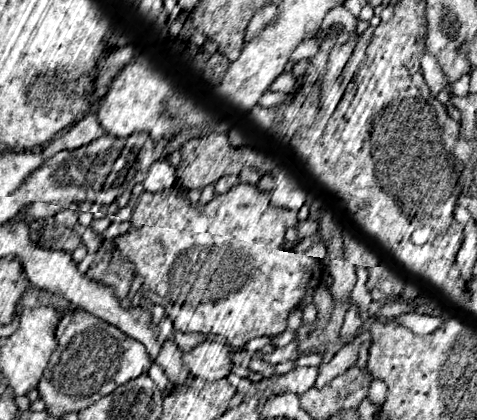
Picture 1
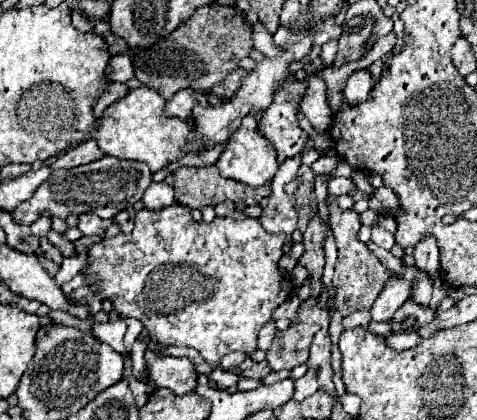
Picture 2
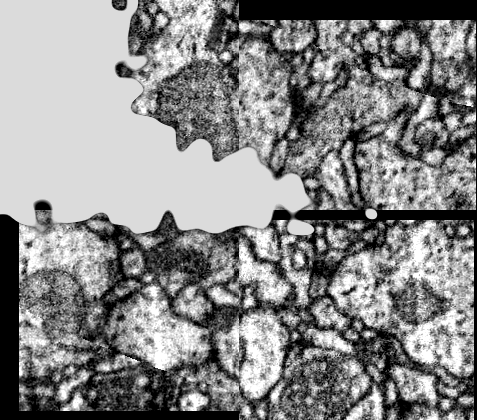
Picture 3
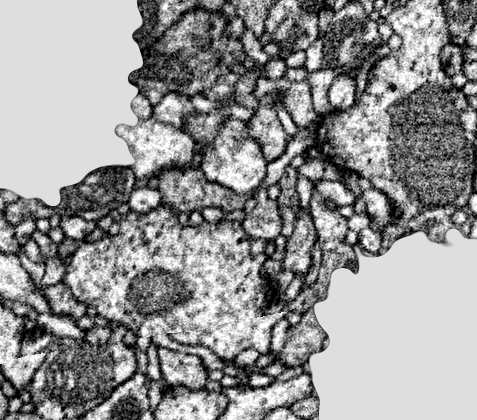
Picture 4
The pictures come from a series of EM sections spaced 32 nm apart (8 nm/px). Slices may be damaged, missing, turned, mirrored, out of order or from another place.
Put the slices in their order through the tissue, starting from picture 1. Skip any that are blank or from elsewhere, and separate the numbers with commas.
1, 2, 4, 3

